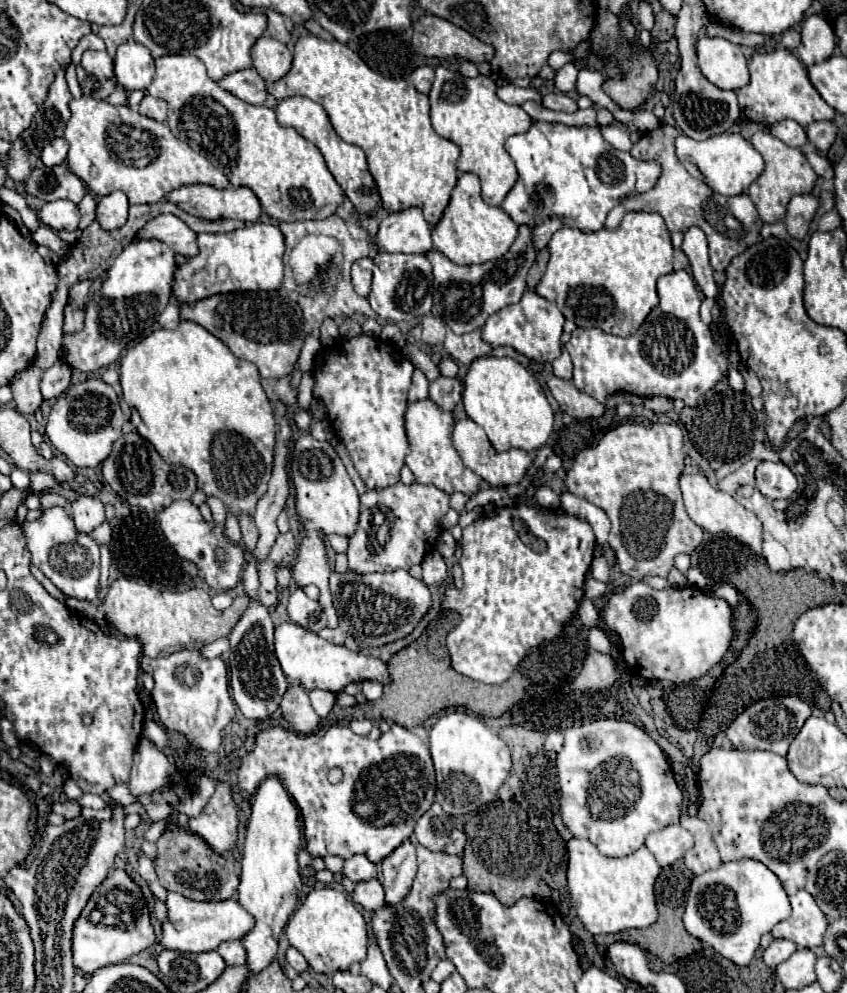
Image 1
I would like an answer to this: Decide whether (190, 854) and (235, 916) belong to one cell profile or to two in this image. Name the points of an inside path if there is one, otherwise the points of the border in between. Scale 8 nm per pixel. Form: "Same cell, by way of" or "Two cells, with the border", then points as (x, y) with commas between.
Two cells, with the border (169, 893), (173, 892), (182, 894), (184, 898), (189, 898), (190, 900), (200, 902), (222, 901), (229, 900), (233, 897), (236, 898)

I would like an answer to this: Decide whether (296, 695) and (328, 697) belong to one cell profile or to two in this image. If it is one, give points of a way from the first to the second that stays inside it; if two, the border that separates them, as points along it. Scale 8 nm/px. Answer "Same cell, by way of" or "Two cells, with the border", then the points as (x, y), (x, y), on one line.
Two cells, with the border (309, 691), (309, 699), (312, 703), (312, 708), (314, 708), (316, 714), (318, 714), (318, 716), (320, 716), (321, 719)

